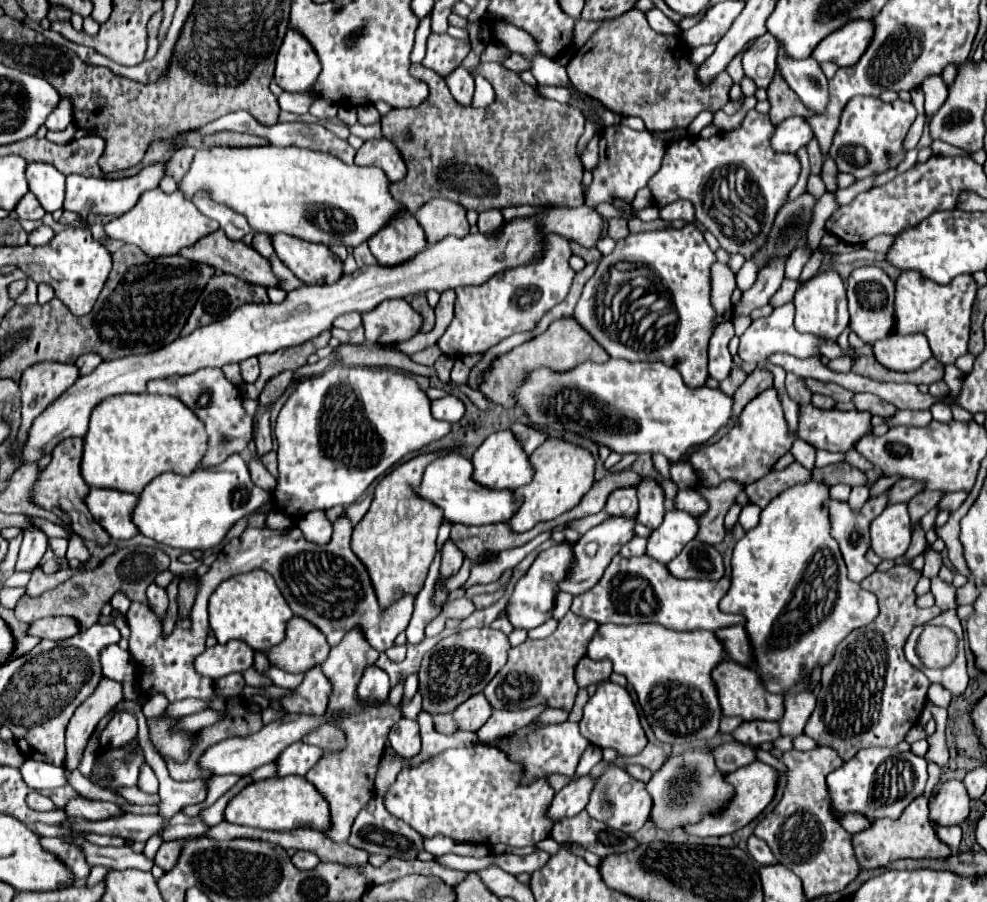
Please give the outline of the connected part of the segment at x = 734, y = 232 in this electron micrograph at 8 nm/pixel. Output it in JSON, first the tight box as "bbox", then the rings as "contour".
{"bbox":[648,110,800,260],"contour":[[[750,110],[742,126],[732,132],[718,132],[708,140],[686,136],[668,144],[660,172],[648,182],[656,206],[662,208],[676,200],[690,200],[696,208],[698,222],[716,236],[726,252],[754,260],[754,252],[766,244],[778,208],[786,204],[800,176],[798,156],[776,154],[770,146],[772,134],[774,126],[768,114]]]}

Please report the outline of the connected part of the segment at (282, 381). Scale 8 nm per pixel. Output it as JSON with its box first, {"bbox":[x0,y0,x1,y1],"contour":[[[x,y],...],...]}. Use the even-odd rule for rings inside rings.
{"bbox":[258,372,294,408],"contour":[[[282,372],[282,374],[274,376],[272,380],[268,380],[268,384],[264,386],[264,390],[262,390],[262,394],[260,394],[260,400],[258,400],[260,406],[264,408],[264,406],[276,402],[276,400],[284,394],[284,390],[290,386],[292,378],[294,378],[292,372]]]}

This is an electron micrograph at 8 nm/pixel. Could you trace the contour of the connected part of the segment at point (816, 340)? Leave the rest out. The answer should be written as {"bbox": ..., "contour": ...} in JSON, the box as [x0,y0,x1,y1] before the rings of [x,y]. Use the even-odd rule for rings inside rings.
{"bbox":[738,304,854,364],"contour":[[[784,304],[780,308],[774,308],[774,312],[766,318],[758,318],[754,320],[746,334],[740,336],[740,348],[738,348],[738,356],[748,362],[748,364],[762,364],[768,360],[768,356],[776,354],[776,352],[784,352],[784,354],[792,354],[796,358],[828,358],[828,360],[834,360],[834,358],[840,358],[840,356],[850,356],[854,358],[854,350],[848,348],[848,350],[842,350],[838,346],[838,342],[832,342],[832,340],[820,340],[820,336],[810,336],[810,334],[800,334],[796,328],[794,328],[794,304]]]}

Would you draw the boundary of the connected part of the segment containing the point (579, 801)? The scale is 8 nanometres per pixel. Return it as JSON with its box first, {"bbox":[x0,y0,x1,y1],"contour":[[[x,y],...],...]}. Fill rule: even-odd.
{"bbox":[548,774,596,820],"contour":[[[590,774],[572,780],[560,792],[556,792],[548,808],[548,816],[552,820],[560,820],[582,812],[590,800],[590,792],[594,790],[594,784],[596,784],[596,776],[590,776]]]}

